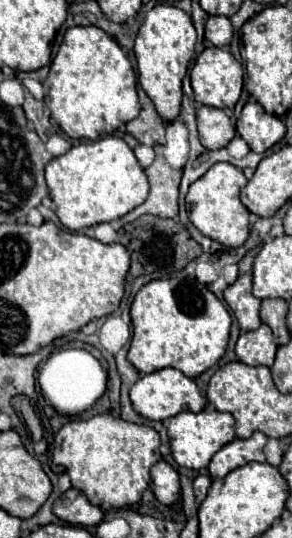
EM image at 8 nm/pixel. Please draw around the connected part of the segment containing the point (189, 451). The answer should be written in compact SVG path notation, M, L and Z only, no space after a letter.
M204 409L200 413L190 413L182 411L170 419L168 425L168 437L170 437L170 449L172 457L180 467L188 469L202 469L210 463L214 453L230 443L236 433L234 433L234 417L230 413L220 413L214 409Z

